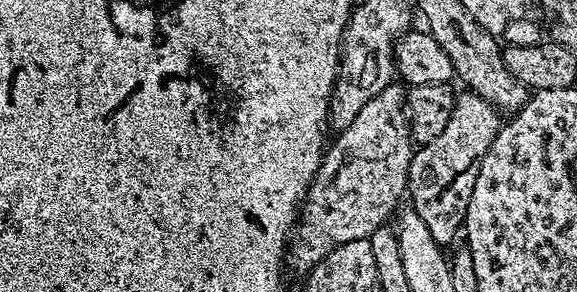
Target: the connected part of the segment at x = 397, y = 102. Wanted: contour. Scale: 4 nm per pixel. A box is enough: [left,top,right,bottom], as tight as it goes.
[287,83,415,275]

